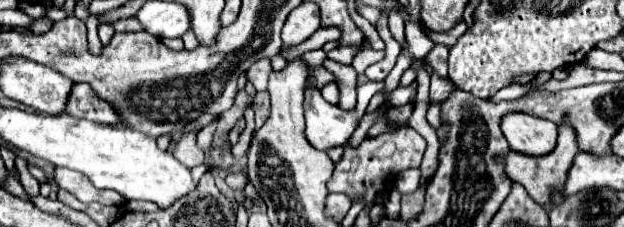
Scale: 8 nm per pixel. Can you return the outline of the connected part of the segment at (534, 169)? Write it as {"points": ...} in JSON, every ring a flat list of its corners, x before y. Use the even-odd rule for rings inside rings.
{"points":[[567,123,559,125,559,141,557,141,557,147,549,155,529,157,529,155,521,155,521,153,511,151,507,155,507,167,505,167,507,175,511,177,511,181,521,183,527,189,527,193,531,195,531,199,535,199,539,205,543,205,543,207,555,205,551,201,551,189,563,189,563,181,567,177,567,169,571,167,571,161,575,159,575,153,577,153,575,139,577,139,577,135,571,129,571,125,567,125]]}

